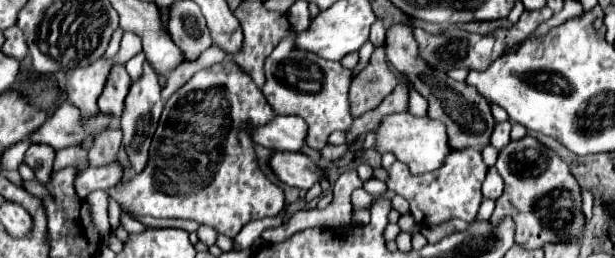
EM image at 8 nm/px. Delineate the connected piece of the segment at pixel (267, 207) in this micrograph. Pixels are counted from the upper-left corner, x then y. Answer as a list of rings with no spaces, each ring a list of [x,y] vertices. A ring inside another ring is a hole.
[[[223,61],[203,69],[165,101],[147,167],[113,185],[109,197],[133,219],[191,219],[199,225],[213,227],[217,233],[235,237],[249,221],[273,217],[285,205],[283,189],[261,171],[251,139],[253,129],[271,123],[275,117],[277,113],[265,95],[237,63]],[[197,123],[203,129],[189,129],[197,127]],[[169,183],[189,183],[191,189],[177,193]]]

